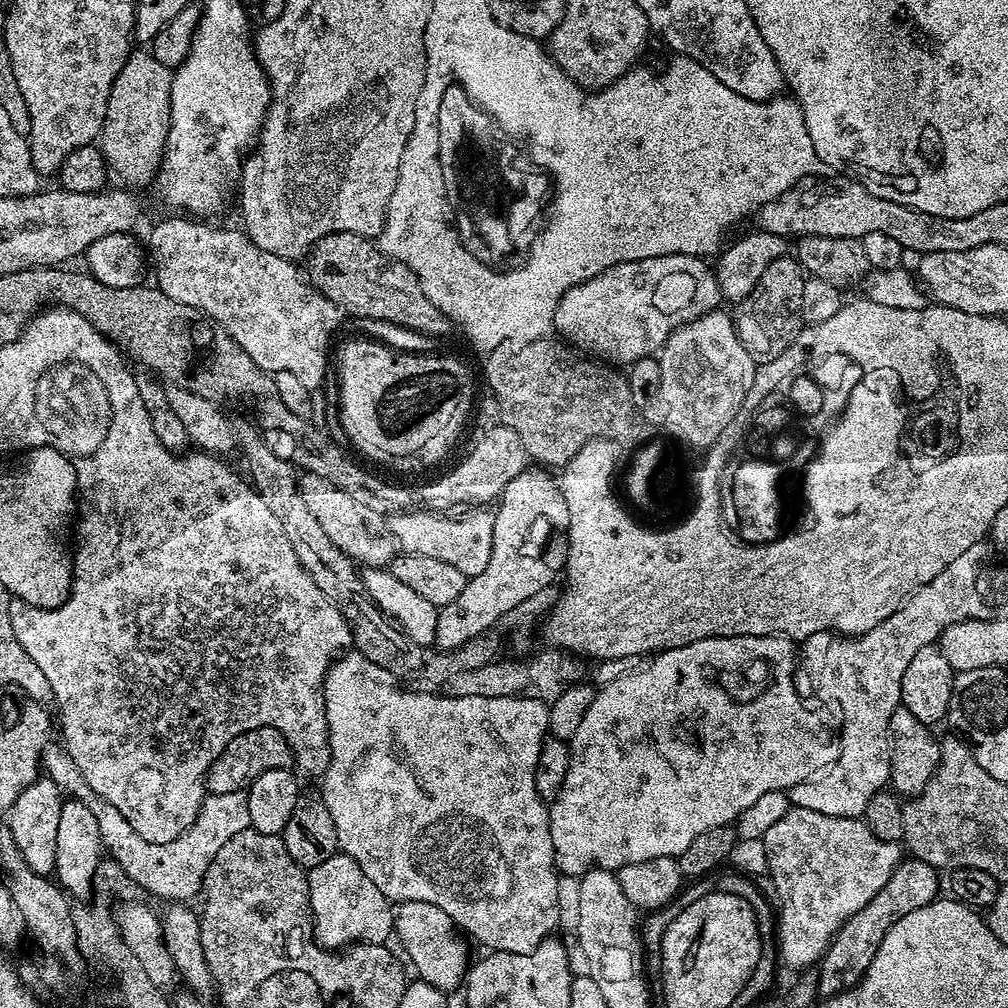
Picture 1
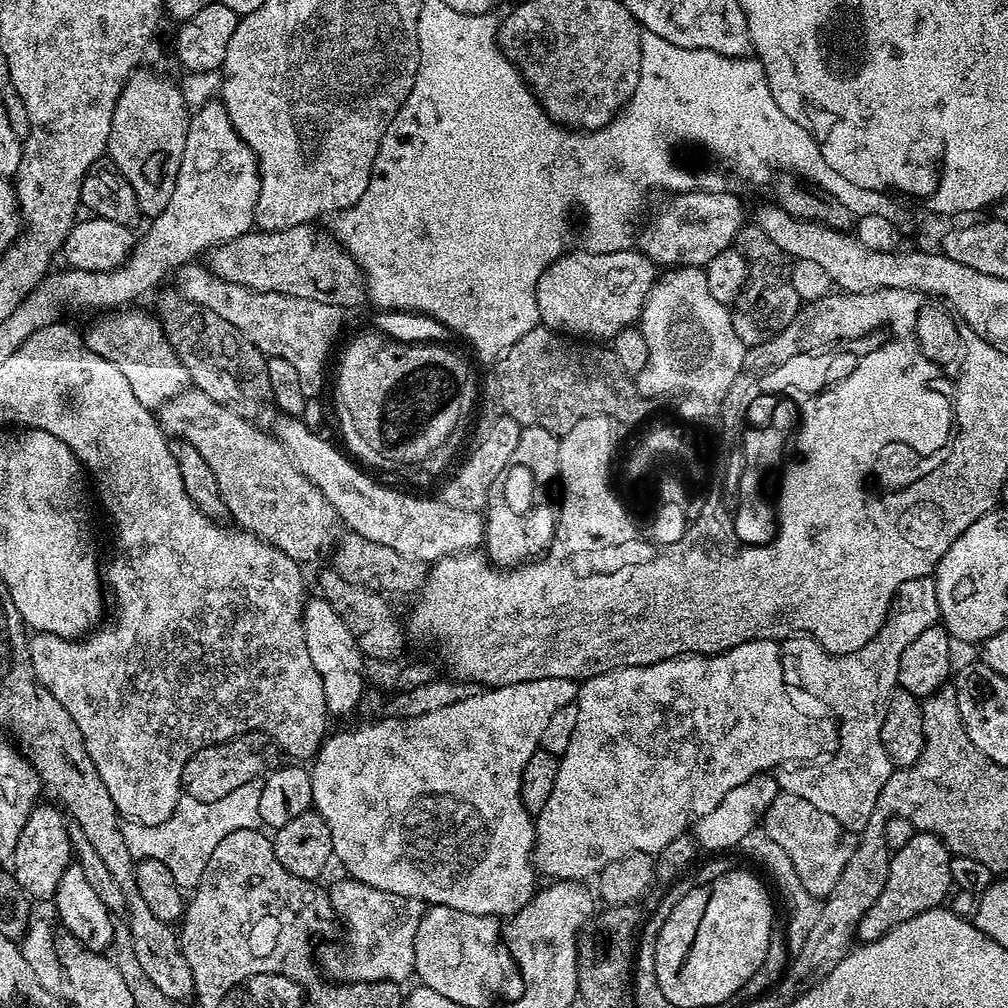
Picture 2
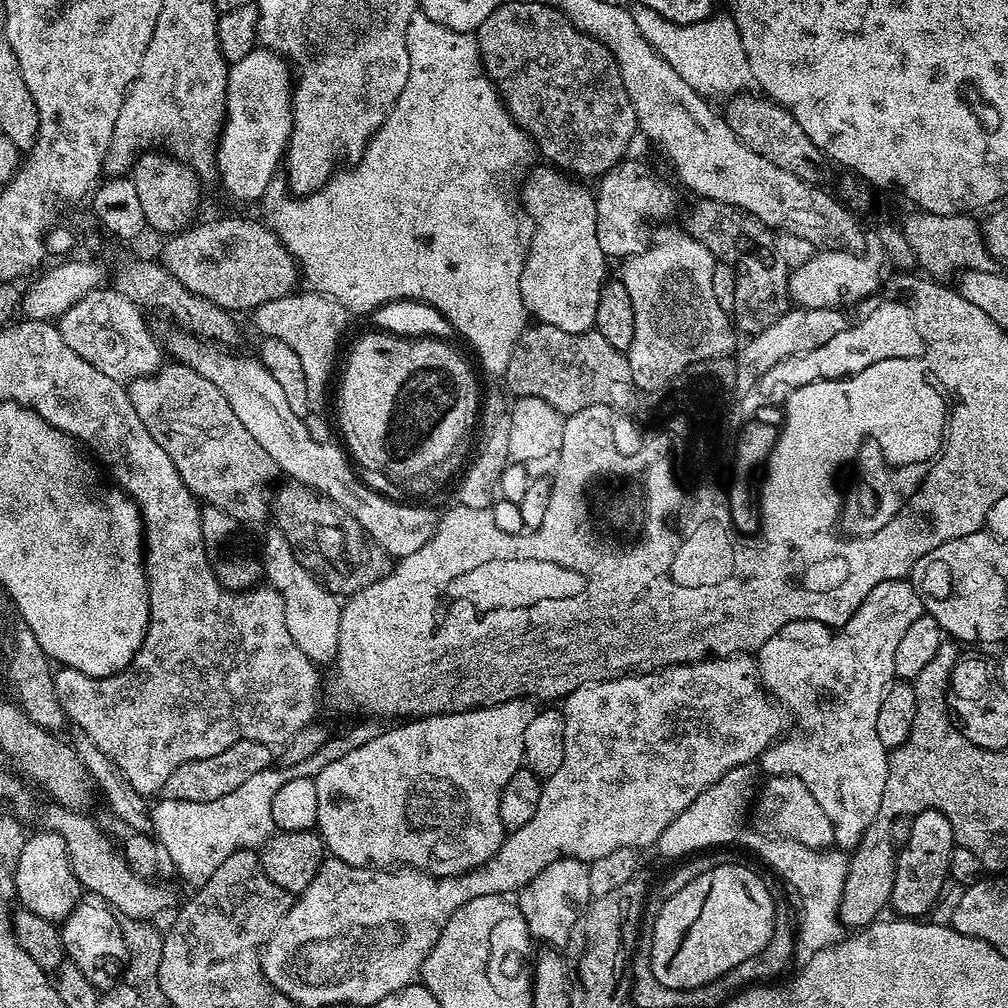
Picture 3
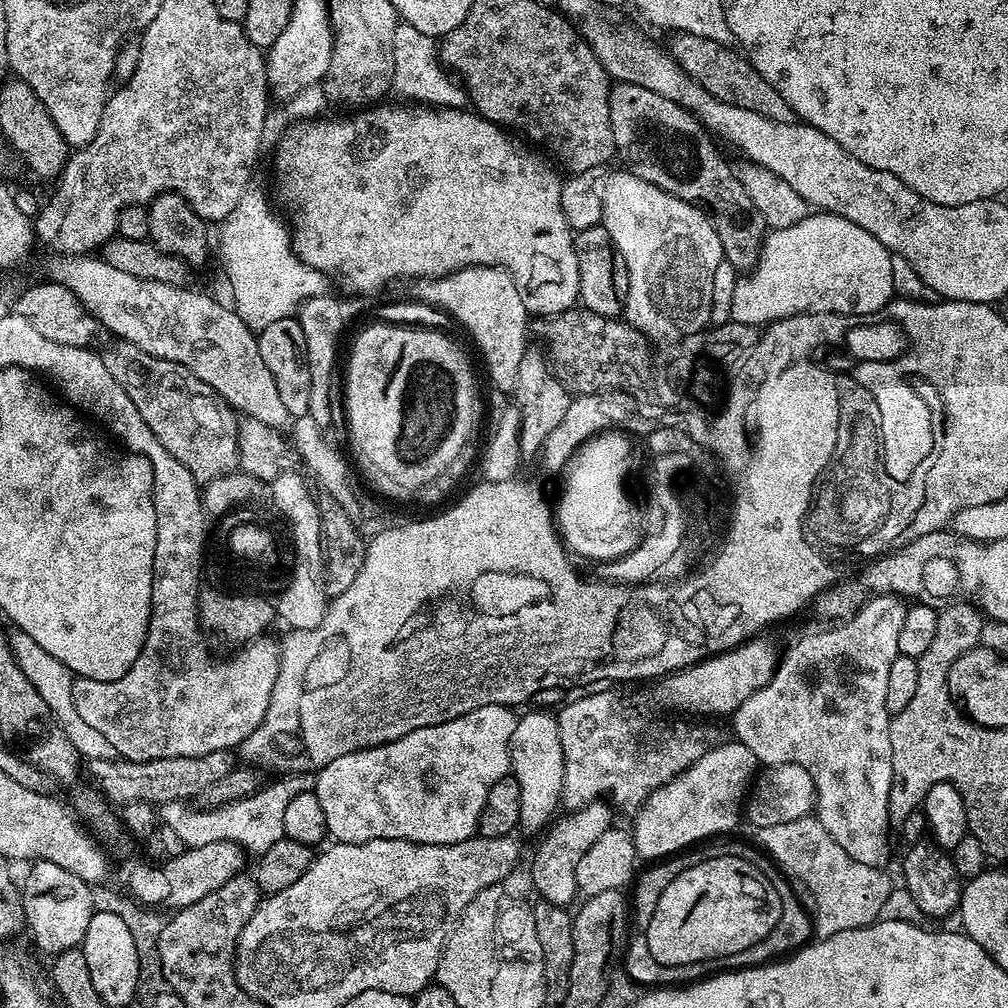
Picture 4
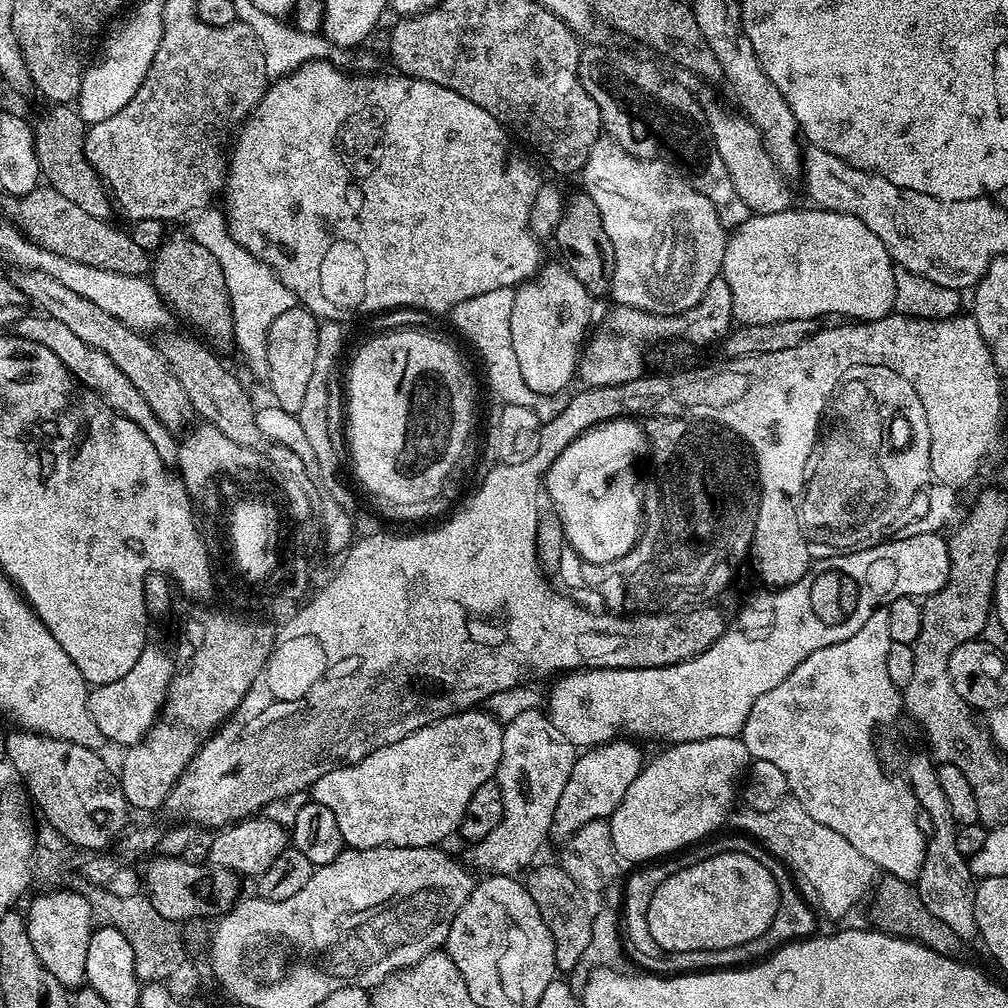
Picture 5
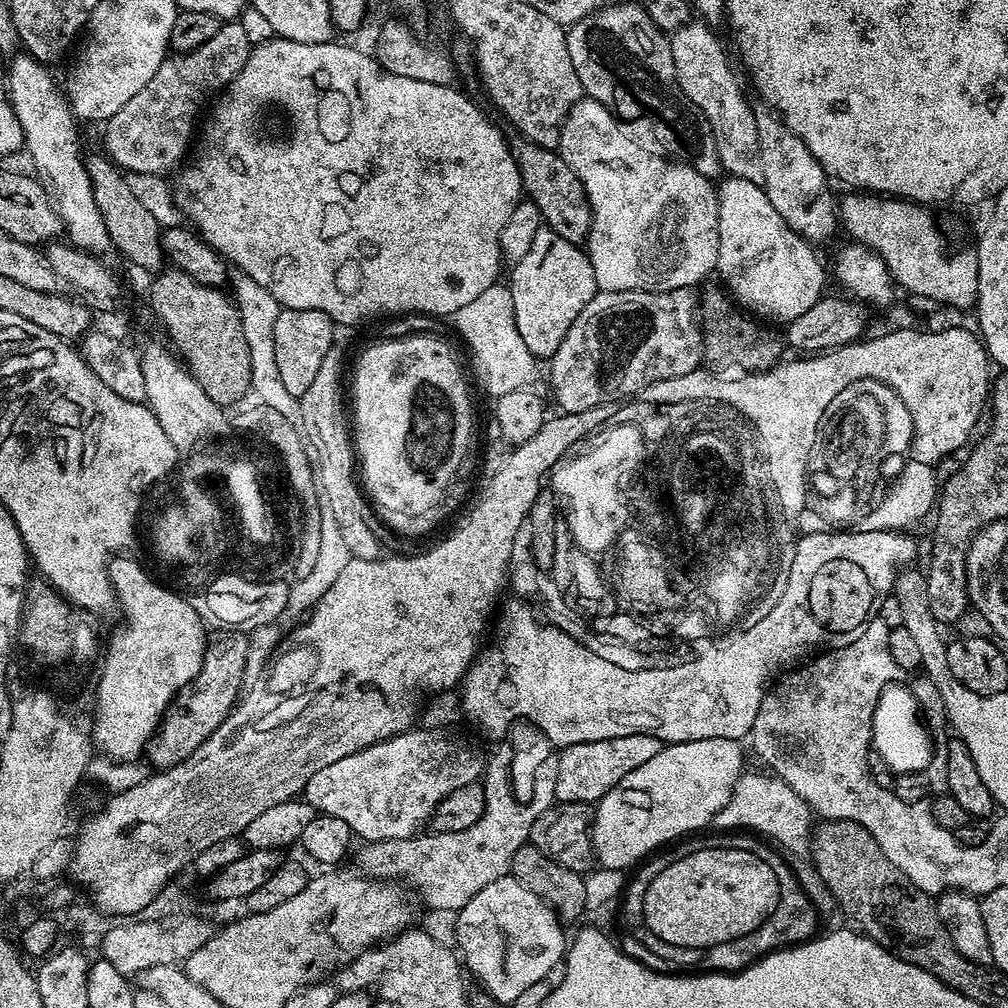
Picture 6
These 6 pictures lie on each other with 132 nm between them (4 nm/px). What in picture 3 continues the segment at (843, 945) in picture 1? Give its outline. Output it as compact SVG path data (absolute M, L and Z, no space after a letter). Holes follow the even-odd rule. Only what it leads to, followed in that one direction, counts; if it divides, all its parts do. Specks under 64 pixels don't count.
M922 810L912 817L910 840L899 849L896 858L896 881L890 901L890 908L900 918L924 918L936 904L944 883L949 883L948 867L950 854L957 847L954 830L946 818L938 810Z

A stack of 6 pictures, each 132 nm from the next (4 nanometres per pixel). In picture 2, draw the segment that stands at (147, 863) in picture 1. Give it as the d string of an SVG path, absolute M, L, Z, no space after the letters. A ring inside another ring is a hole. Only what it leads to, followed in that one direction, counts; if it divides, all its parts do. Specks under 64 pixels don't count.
M260 780L246 782L246 786L238 786L226 798L218 798L218 802L198 802L198 798L181 795L174 814L166 818L166 822L146 826L136 820L125 819L122 827L126 840L126 850L137 861L157 860L170 870L170 874L181 889L194 890L202 878L202 870L206 870L206 862L210 862L210 854L214 854L214 846L226 838L226 834L234 834L234 830L259 829L261 827L258 814L258 802L262 799L262 783Z

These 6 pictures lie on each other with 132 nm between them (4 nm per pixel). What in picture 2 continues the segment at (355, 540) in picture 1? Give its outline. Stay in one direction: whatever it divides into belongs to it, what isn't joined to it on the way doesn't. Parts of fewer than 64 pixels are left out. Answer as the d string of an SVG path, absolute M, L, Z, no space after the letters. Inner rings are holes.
M191 386L166 400L158 410L158 419L169 437L190 442L190 446L194 446L198 454L206 458L210 471L218 482L218 490L222 490L222 498L228 507L227 515L233 516L237 520L233 521L243 531L254 534L259 540L265 540L297 562L312 560L324 551L327 553L337 543L342 532L342 521L336 515L334 506L326 502L326 494L322 494L322 490L318 490L318 486L314 486L314 482L310 482L310 478L306 478L302 470L294 466L291 456L277 442L276 437L265 429L264 433L262 429L256 428L260 426L253 421L243 420L234 410L214 402L214 398Z

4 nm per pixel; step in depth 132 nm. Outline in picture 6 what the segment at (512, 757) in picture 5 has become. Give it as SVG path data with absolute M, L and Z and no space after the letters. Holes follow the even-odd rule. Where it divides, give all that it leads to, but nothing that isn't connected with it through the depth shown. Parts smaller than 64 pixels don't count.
M496 744L492 754L487 757L482 777L486 810L470 830L429 831L428 836L417 834L405 840L374 840L363 845L364 849L356 856L355 867L369 878L412 876L412 884L420 888L421 898L430 907L449 914L466 906L482 886L509 875L514 854L518 854L523 844L529 843L534 822L547 808L553 807L556 787L552 784L552 764L544 764L540 776L536 776L536 800L532 800L528 808L516 808L516 804L508 800L508 780L504 780L508 748Z

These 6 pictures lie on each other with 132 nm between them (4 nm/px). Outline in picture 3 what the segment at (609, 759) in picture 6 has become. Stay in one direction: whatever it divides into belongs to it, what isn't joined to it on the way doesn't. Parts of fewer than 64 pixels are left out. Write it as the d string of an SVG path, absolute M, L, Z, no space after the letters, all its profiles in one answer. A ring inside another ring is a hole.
M564 856L561 860L550 862L542 874L530 878L530 882L526 882L526 886L518 893L520 913L522 918L526 918L528 933L533 941L544 946L567 945L574 930L574 922L578 922L592 899L588 864L573 856Z

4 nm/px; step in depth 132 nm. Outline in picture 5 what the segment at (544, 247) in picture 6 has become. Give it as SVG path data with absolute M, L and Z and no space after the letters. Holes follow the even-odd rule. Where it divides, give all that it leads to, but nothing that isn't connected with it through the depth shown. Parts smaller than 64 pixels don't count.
M545 263L532 279L515 289L514 306L510 310L510 342L514 342L522 378L539 396L563 393L577 375L578 357L594 304L593 296L574 278L572 271L563 263L555 263Z

